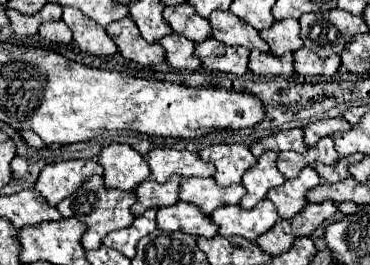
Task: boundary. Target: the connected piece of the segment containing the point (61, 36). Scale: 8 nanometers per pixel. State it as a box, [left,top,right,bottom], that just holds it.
[39,21,71,43]

